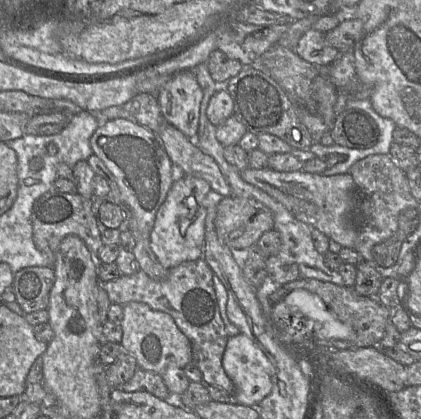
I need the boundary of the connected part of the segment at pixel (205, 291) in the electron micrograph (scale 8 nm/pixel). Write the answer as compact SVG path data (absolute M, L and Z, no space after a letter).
M203 257L167 270L167 276L162 280L152 279L144 271L139 270L135 274L121 275L115 280L103 283L104 288L112 304L141 302L154 310L169 314L191 343L192 362L201 371L203 383L225 390L233 400L234 385L222 366L228 336L213 287L213 271Z

